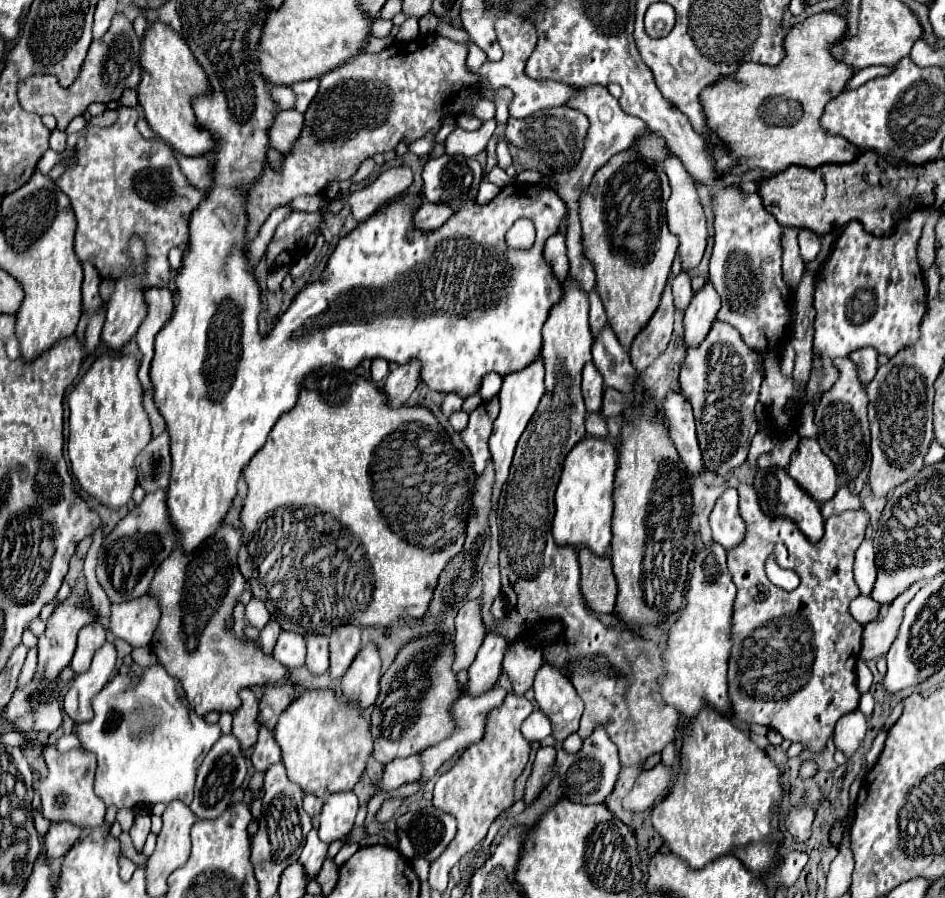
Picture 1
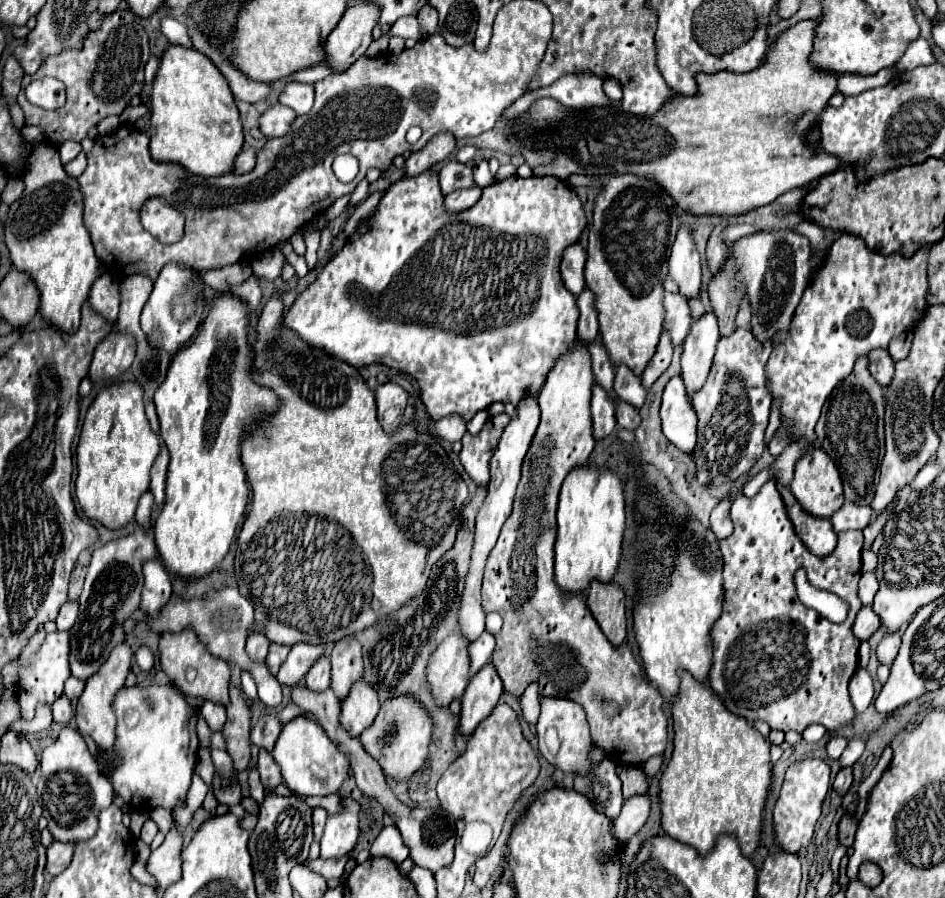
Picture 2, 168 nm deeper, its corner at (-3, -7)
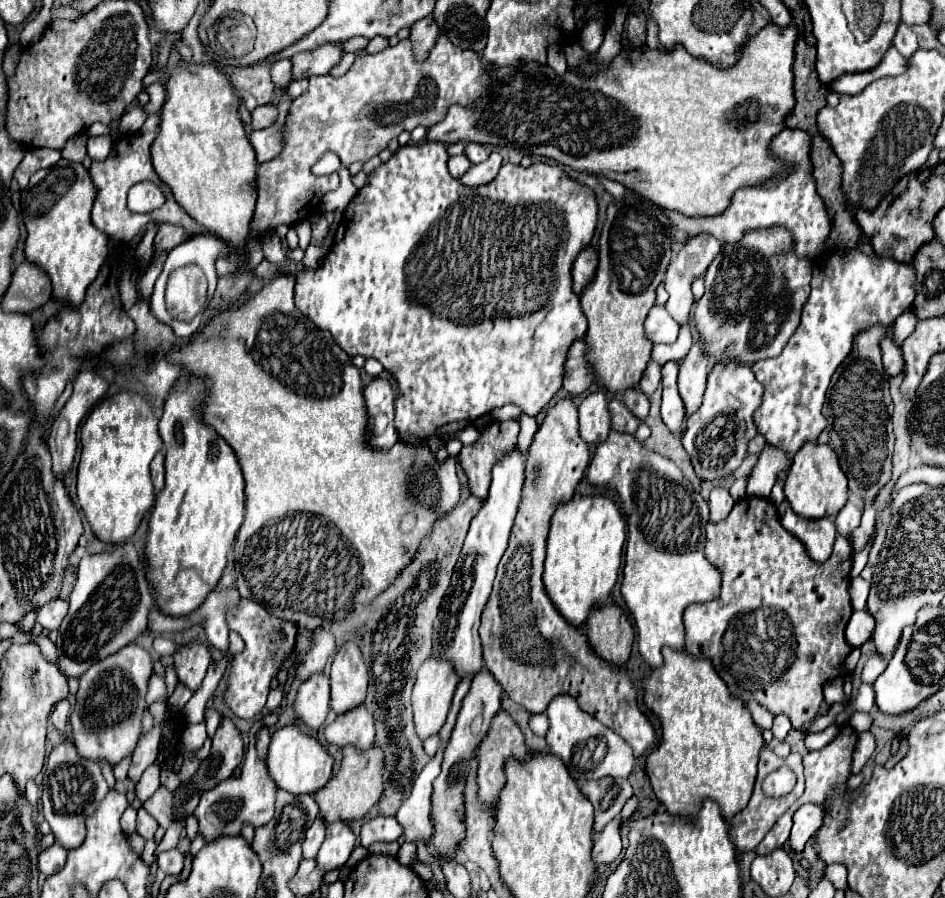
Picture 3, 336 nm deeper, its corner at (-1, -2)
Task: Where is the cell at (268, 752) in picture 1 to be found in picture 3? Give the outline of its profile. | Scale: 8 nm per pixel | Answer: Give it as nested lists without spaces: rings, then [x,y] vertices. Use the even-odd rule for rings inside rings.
[[[255,721],[249,731],[250,743],[246,750],[245,763],[241,767],[243,773],[239,777],[233,775],[233,777],[225,779],[211,791],[203,793],[199,807],[195,809],[195,817],[199,823],[199,833],[205,839],[205,843],[217,841],[219,837],[237,837],[237,835],[241,835],[241,829],[245,825],[261,827],[273,819],[277,785],[271,781],[265,763],[257,759],[255,748],[255,735],[263,727],[264,725],[260,721]]]

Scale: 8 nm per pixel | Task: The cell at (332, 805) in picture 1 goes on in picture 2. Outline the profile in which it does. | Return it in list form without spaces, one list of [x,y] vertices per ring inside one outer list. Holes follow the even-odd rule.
[[[341,798],[341,810],[331,814],[321,838],[321,858],[341,858],[351,852],[359,836],[359,802]]]

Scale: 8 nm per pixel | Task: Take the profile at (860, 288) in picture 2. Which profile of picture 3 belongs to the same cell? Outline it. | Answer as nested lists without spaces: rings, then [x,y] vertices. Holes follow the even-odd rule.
[[[853,249],[853,251],[851,251],[851,253],[847,253],[847,255],[831,253],[831,255],[819,257],[819,259],[817,259],[817,263],[813,261],[811,295],[809,295],[809,299],[807,299],[807,303],[805,303],[805,307],[803,307],[801,323],[799,323],[797,331],[791,335],[791,339],[789,339],[789,343],[785,345],[785,349],[781,351],[781,355],[777,355],[777,357],[773,357],[773,359],[765,359],[765,361],[757,361],[757,363],[753,363],[753,373],[755,373],[757,381],[761,381],[761,385],[763,385],[763,401],[761,401],[759,409],[757,409],[757,411],[755,411],[755,415],[753,415],[755,425],[757,425],[757,433],[761,433],[769,445],[773,445],[773,447],[777,447],[777,449],[781,449],[781,451],[785,451],[785,453],[791,453],[791,455],[793,455],[793,453],[797,453],[805,443],[815,443],[815,441],[817,441],[817,437],[821,435],[821,431],[827,427],[827,421],[825,421],[825,417],[821,415],[821,407],[823,407],[823,401],[825,401],[825,391],[827,391],[827,387],[829,387],[829,379],[831,379],[833,371],[839,367],[839,363],[849,355],[855,335],[857,335],[859,331],[867,329],[867,327],[869,327],[869,325],[873,325],[873,323],[881,323],[881,325],[889,327],[889,325],[891,325],[891,323],[893,323],[893,321],[895,321],[903,311],[911,309],[913,297],[915,297],[915,273],[913,273],[913,267],[911,267],[909,263],[897,263],[897,261],[893,261],[893,259],[881,259],[881,263],[879,263],[879,265],[875,265],[875,263],[873,263],[873,261],[871,261],[863,251],[859,251],[859,249]]]

